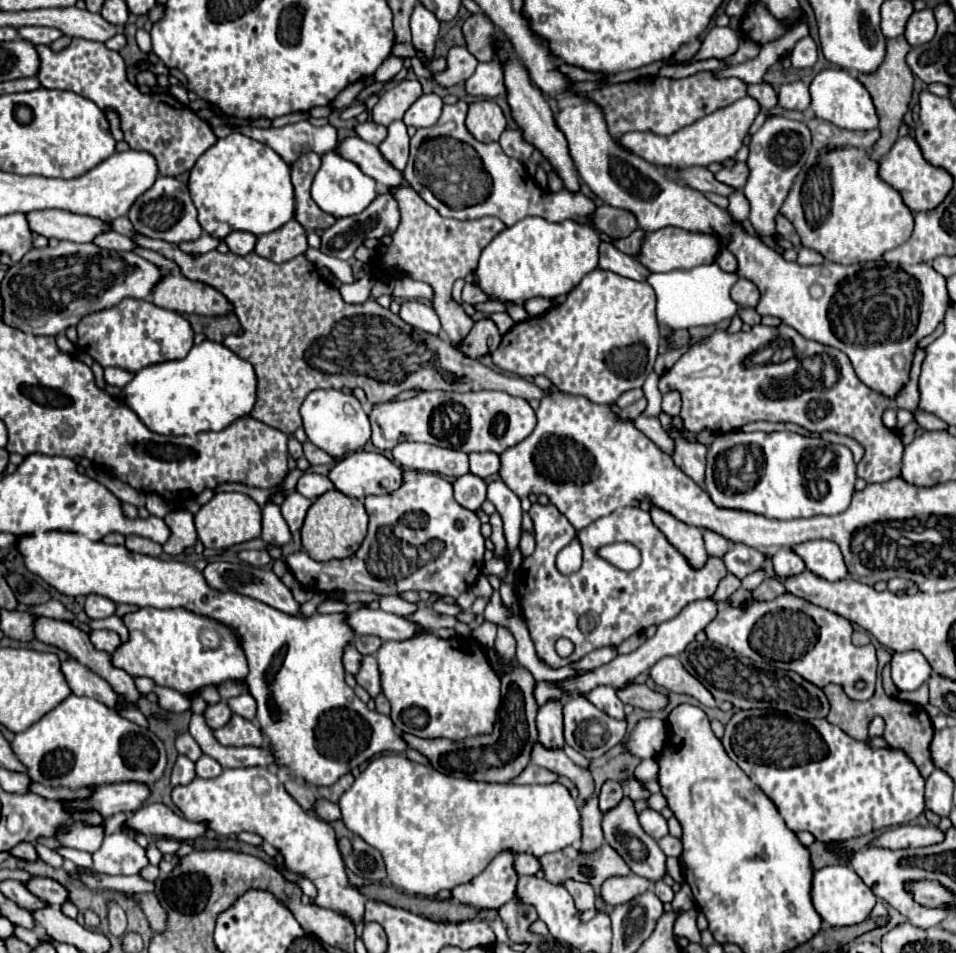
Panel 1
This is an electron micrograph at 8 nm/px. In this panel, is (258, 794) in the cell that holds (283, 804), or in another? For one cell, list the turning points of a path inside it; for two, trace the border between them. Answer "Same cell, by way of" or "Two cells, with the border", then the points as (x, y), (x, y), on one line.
Same cell, by way of (272, 796)

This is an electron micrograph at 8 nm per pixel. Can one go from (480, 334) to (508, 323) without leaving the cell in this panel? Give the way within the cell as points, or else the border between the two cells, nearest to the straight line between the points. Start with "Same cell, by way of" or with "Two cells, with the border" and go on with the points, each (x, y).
Two cells, with the border (475, 322), (479, 322), (479, 320), (484, 319), (492, 320), (498, 327), (498, 330), (502, 336)

